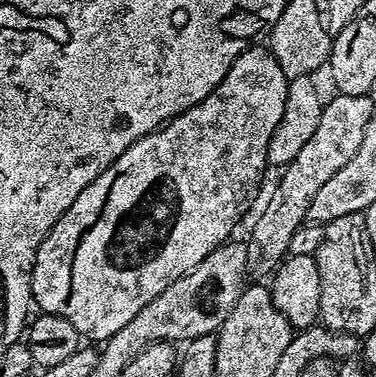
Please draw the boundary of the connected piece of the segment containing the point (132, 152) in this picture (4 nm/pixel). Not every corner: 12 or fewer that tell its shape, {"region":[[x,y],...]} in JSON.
{"region":[[249,45],[46,233],[32,301],[109,339],[233,238],[289,78]]}

